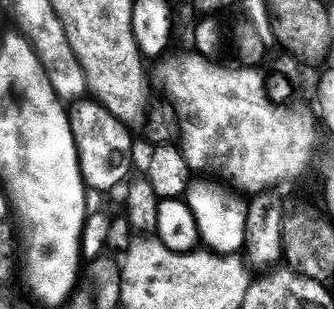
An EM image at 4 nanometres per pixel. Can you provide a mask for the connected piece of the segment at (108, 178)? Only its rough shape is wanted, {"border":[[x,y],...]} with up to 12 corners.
{"border":[[95,100],[70,117],[89,191],[129,181],[132,134]]}

